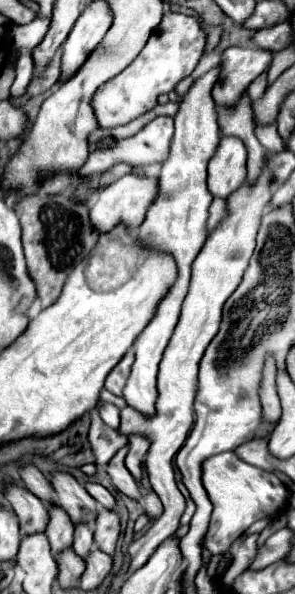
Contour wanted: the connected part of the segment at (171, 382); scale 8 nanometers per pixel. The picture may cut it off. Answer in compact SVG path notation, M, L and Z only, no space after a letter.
M274 152L264 154L264 166L260 176L254 182L244 180L244 184L226 198L226 216L220 220L220 224L210 230L200 254L196 256L192 264L192 280L186 294L186 300L182 304L180 320L174 328L174 334L164 350L164 358L160 362L158 370L158 402L156 402L156 416L146 418L140 412L132 410L130 406L120 411L120 432L122 434L144 434L152 440L152 446L146 456L146 472L152 490L162 500L164 512L162 516L148 528L148 532L140 538L136 538L130 548L130 566L128 574L142 568L148 558L156 552L162 540L170 538L180 526L180 516L184 512L184 496L180 494L176 480L174 480L174 468L172 460L176 452L182 448L188 430L194 420L194 394L196 394L196 380L198 380L198 362L206 350L206 346L212 342L214 334L218 332L218 326L222 322L222 306L230 298L230 294L238 288L238 282L242 280L242 274L248 266L248 260L256 246L256 232L260 226L262 216L270 208L270 198L274 196L274 176L268 168L268 160L274 156Z

